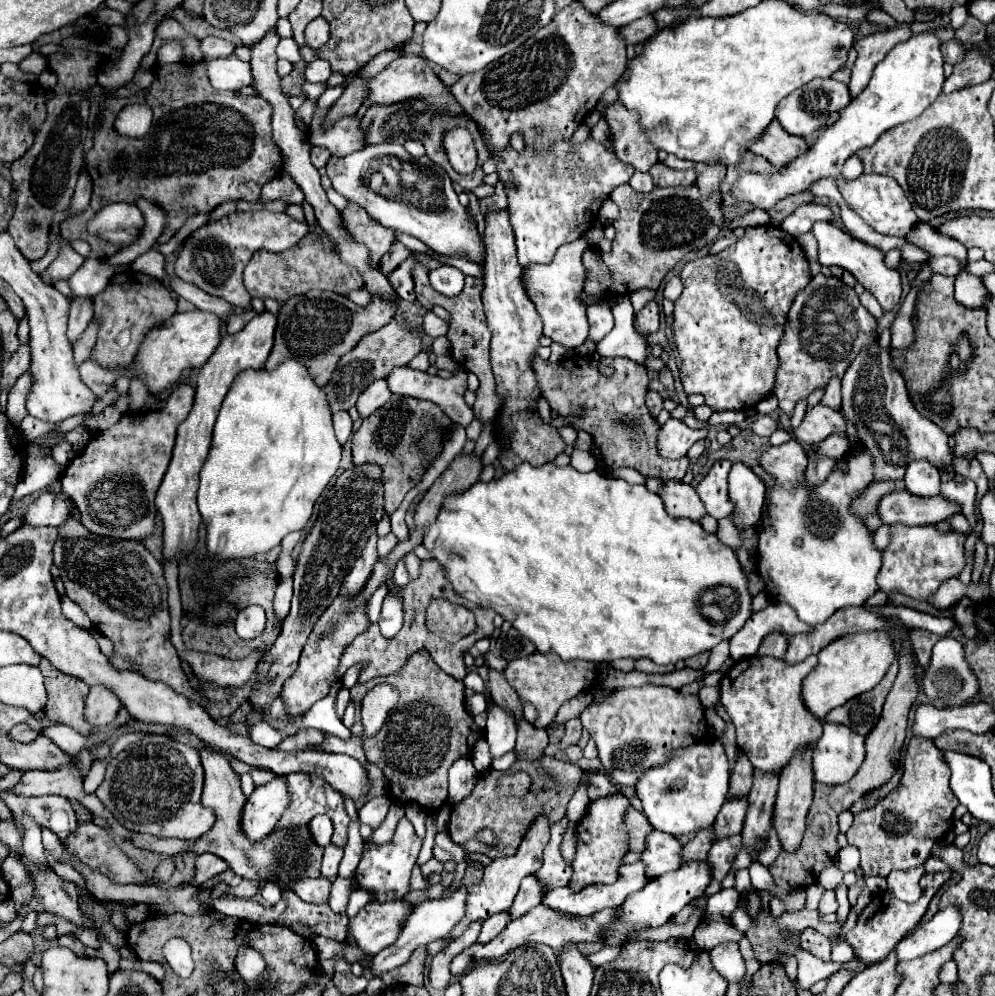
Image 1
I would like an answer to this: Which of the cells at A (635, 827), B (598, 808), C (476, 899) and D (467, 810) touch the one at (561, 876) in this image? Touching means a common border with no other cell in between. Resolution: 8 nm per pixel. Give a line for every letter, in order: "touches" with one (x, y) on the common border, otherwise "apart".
A: apart
B: touches (571, 875)
C: touches (543, 850)
D: touches (558, 820)

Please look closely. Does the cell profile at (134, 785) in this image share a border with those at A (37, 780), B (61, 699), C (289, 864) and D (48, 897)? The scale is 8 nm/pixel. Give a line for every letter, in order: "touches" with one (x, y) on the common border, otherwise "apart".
A: touches (111, 812)
B: apart
C: touches (202, 804)
D: apart

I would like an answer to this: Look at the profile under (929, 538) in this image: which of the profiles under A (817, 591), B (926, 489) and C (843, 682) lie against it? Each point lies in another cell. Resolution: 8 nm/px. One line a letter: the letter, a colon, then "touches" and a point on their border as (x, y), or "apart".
A: touches (879, 570)
B: apart
C: apart

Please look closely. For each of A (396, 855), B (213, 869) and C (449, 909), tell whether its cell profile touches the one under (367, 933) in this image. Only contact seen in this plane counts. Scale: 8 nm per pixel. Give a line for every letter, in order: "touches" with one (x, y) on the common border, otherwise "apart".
A: touches (386, 902)
B: apart
C: touches (397, 936)

